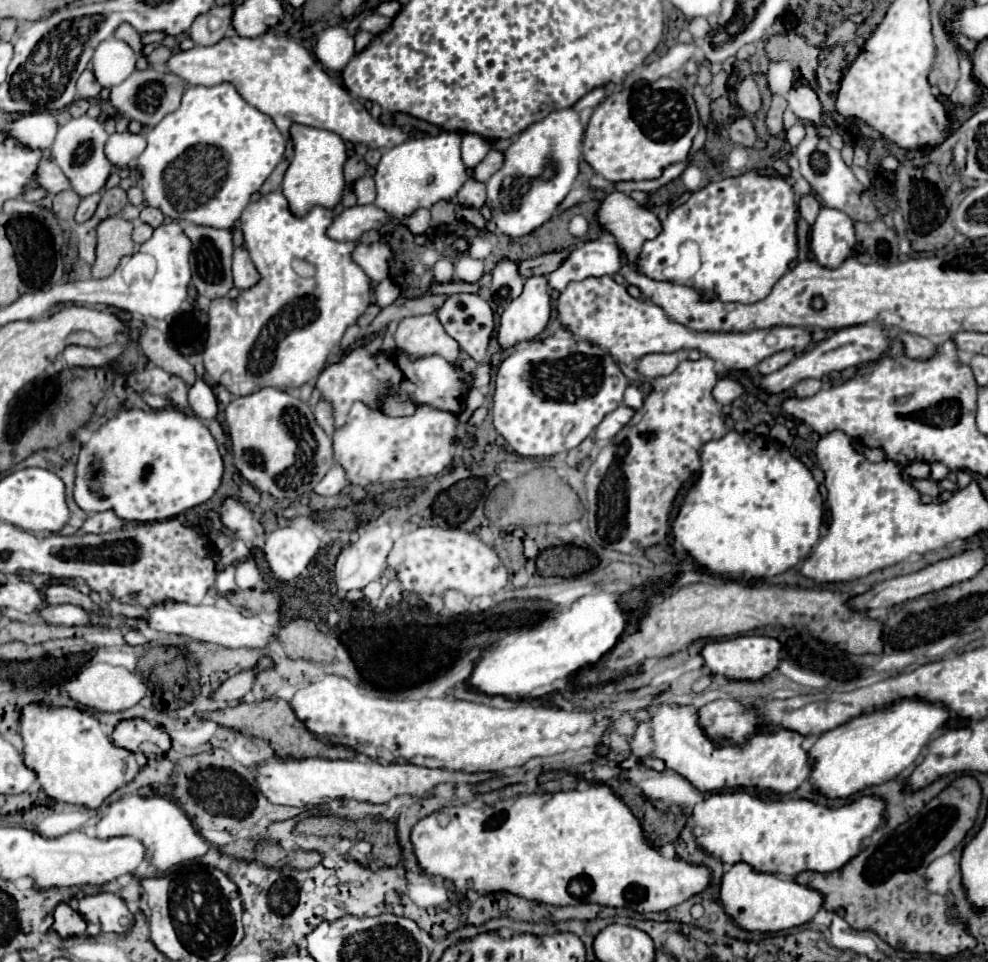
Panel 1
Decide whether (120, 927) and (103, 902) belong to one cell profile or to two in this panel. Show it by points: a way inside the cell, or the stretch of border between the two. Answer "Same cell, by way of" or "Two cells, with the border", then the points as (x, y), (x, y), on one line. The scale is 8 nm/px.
Same cell, by way of (119, 928)

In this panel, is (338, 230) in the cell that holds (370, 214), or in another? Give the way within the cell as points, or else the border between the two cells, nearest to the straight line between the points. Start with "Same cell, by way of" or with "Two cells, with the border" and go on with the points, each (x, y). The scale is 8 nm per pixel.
Same cell, by way of (351, 217)

